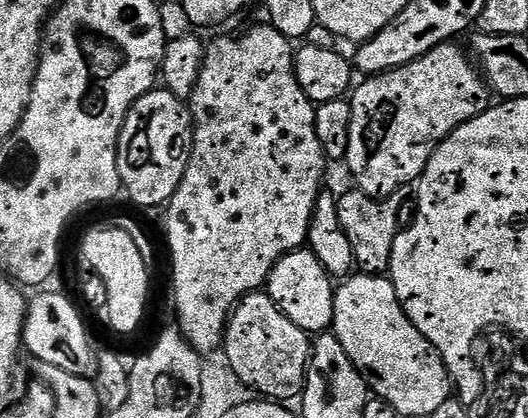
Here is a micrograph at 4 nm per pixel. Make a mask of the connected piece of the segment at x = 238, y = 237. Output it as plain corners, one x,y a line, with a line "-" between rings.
270,23
255,25
244,31
240,37
219,37
216,41
207,41
203,51
201,71
197,75
197,83
193,95
189,99
191,118
195,121
195,142
189,155
189,167
185,167
185,175
177,187
177,191
167,202
167,245
171,248
171,281
175,284
175,313
179,316
177,328
183,334
183,340
191,344
200,355
208,355
218,350
223,343
223,335
227,331
227,319
235,304
247,293
262,290
267,284
267,277
273,267
285,255
295,249
307,245
307,232
311,226
311,216
319,198
323,185
323,172
329,168
329,162
323,156
323,148
317,139
315,126
314,101
310,101
301,91
301,83
297,83
295,74
295,54
297,52
292,38
281,35

